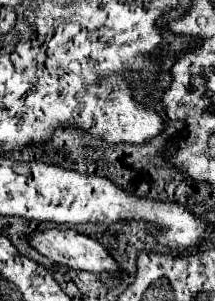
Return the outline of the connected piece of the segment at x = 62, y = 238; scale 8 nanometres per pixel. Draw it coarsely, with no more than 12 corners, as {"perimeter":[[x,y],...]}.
{"perimeter":[[72,228],[28,234],[52,262],[102,274],[116,260],[96,240]]}

